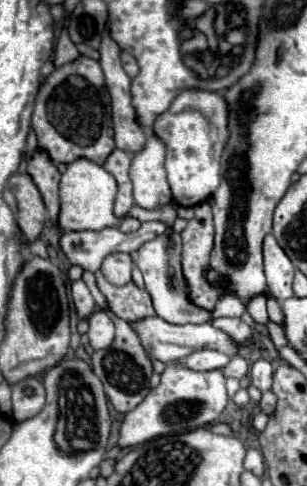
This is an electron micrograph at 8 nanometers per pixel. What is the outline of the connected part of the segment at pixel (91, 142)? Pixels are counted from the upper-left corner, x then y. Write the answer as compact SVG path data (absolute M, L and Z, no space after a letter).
M79 57L77 61L55 69L37 95L33 129L37 133L37 147L45 149L57 165L71 163L75 159L89 159L103 165L115 149L115 143L111 99L105 89L101 65L89 57Z

